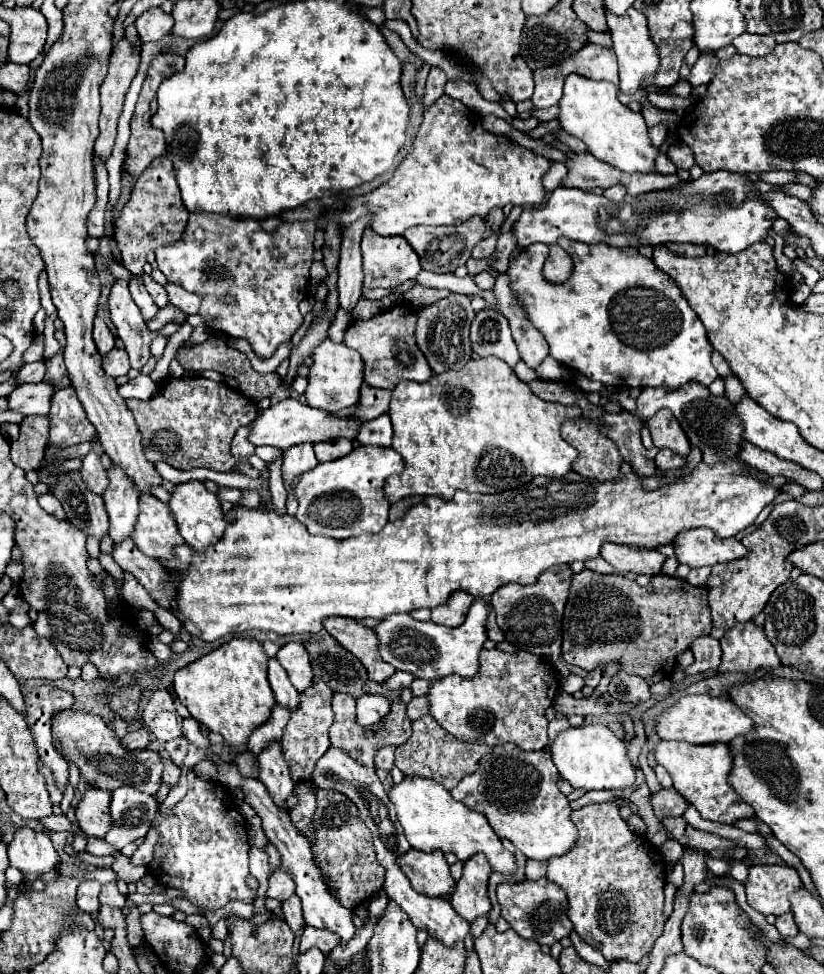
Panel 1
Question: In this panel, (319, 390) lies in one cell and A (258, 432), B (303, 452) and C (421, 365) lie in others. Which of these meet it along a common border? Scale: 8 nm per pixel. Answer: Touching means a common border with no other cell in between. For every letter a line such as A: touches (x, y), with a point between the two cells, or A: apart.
A: touches (320, 408)
B: apart
C: touches (360, 356)

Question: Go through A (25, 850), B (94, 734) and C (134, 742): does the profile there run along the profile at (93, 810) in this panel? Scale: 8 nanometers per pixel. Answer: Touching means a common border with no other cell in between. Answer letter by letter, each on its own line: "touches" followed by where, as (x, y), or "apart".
A: apart
B: touches (100, 788)
C: apart

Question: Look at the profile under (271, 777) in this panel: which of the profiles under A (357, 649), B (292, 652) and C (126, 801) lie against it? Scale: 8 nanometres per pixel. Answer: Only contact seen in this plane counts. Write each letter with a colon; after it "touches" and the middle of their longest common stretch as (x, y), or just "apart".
A: apart
B: apart
C: apart

